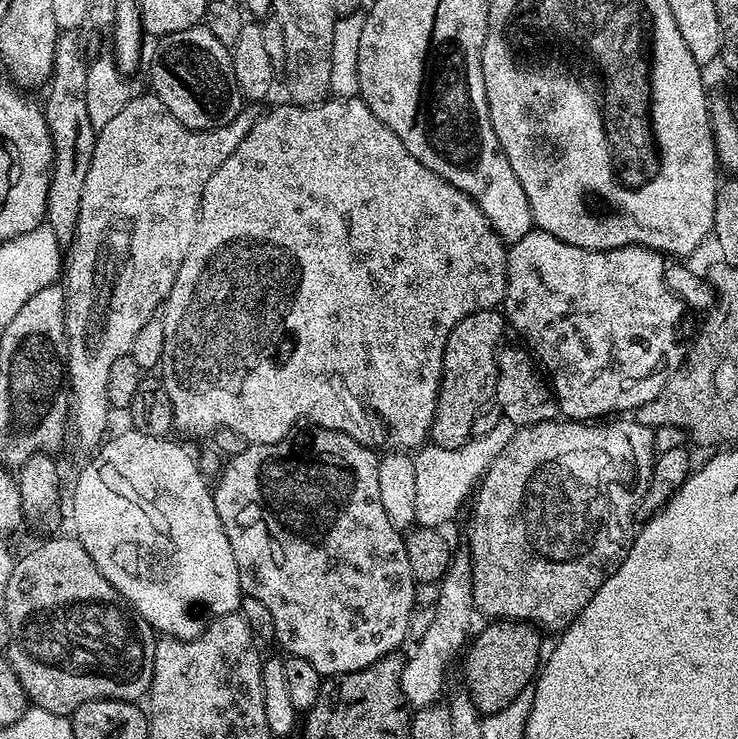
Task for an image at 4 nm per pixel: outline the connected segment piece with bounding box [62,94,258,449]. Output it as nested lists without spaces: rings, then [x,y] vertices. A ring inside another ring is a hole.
[[[133,95],[132,100],[97,131],[94,158],[86,174],[86,186],[82,186],[76,237],[66,252],[66,279],[62,287],[68,331],[68,423],[71,439],[76,439],[84,448],[95,449],[105,439],[108,396],[110,400],[110,381],[117,367],[115,364],[131,353],[134,334],[138,334],[138,330],[157,315],[158,309],[167,300],[174,278],[194,242],[202,190],[206,190],[210,174],[214,174],[214,170],[218,170],[218,166],[234,154],[238,142],[246,138],[258,119],[258,112],[252,109],[255,107],[248,106],[226,126],[195,132],[182,126],[182,122],[178,122],[178,118],[162,106],[158,97],[147,95]]]

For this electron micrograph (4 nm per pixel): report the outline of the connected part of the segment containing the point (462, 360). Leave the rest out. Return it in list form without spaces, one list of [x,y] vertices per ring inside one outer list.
[[[481,310],[474,312],[468,316],[462,322],[458,322],[458,326],[454,326],[454,330],[450,334],[450,338],[446,342],[446,350],[444,351],[444,369],[442,370],[442,378],[440,379],[440,389],[436,395],[436,409],[434,410],[434,422],[432,423],[432,430],[430,433],[430,440],[433,445],[438,448],[460,448],[463,444],[467,443],[468,440],[474,436],[472,427],[476,424],[476,419],[480,416],[480,411],[484,408],[484,403],[491,401],[495,397],[495,384],[496,384],[496,370],[497,370],[497,353],[498,345],[496,343],[500,340],[500,335],[503,334],[505,328],[506,332],[506,320],[499,311],[496,310]]]

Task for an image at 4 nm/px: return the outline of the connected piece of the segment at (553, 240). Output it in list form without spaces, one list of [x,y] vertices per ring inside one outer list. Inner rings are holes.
[[[533,227],[532,231],[527,232],[522,238],[511,241],[507,254],[506,278],[508,285],[504,291],[502,312],[511,331],[513,328],[529,344],[524,343],[530,349],[531,355],[538,361],[539,367],[546,373],[551,391],[559,403],[561,417],[577,422],[596,422],[601,418],[611,417],[613,414],[635,413],[636,409],[654,402],[654,398],[658,398],[658,394],[664,392],[672,375],[684,367],[685,359],[690,351],[690,341],[694,336],[694,324],[692,328],[692,320],[688,317],[690,315],[688,305],[668,291],[668,283],[664,277],[666,260],[659,251],[643,244],[627,244],[621,248],[607,250],[583,248],[570,242],[564,242],[554,234]]]

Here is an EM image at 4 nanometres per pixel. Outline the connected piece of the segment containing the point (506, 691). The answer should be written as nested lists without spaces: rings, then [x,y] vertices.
[[[496,618],[481,630],[480,633],[471,637],[464,656],[464,684],[466,692],[472,697],[474,706],[482,714],[498,712],[507,706],[512,700],[522,696],[523,688],[533,683],[538,669],[542,664],[542,652],[540,656],[541,629],[527,620],[509,620]]]

